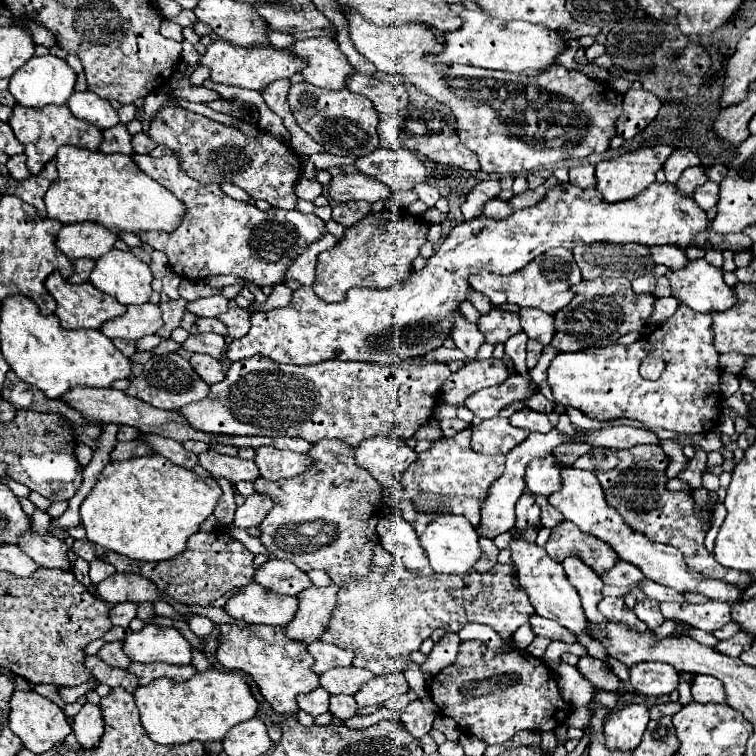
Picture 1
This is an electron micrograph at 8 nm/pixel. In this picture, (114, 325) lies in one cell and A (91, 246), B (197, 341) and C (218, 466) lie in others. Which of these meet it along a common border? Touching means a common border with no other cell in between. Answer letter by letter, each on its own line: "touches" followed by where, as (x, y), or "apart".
A: apart
B: apart
C: apart

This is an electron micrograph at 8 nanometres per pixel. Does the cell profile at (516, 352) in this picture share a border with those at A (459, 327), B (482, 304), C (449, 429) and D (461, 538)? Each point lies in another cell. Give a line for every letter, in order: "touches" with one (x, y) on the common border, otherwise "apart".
A: apart
B: apart
C: apart
D: apart

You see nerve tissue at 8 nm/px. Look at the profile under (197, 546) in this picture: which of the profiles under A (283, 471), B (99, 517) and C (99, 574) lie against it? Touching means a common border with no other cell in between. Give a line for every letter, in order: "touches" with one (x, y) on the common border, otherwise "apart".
A: apart
B: touches (153, 562)
C: touches (110, 564)

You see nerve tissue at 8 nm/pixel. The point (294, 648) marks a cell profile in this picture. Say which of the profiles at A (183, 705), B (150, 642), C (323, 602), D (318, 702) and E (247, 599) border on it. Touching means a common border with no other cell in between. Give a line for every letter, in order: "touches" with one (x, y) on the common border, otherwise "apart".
A: touches (232, 671)
B: apart
C: touches (292, 639)
D: touches (304, 693)
E: touches (267, 624)

